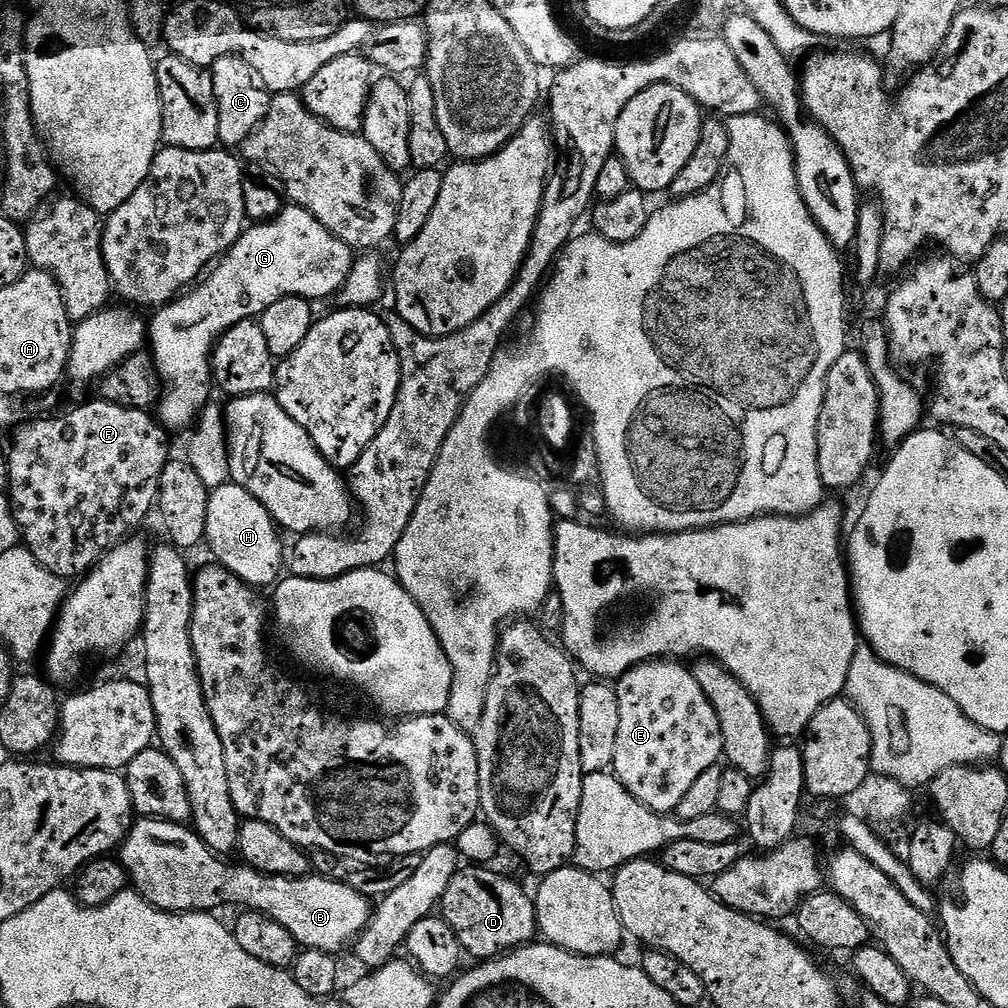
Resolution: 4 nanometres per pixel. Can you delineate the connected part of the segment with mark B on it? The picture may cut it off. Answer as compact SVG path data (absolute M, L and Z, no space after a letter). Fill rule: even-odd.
M140 818L127 829L119 849L118 856L124 868L128 871L131 887L140 893L146 902L153 904L164 912L207 912L215 913L215 908L223 904L244 904L250 912L261 912L269 916L278 926L286 926L296 939L301 949L322 950L340 954L344 947L351 945L359 936L361 929L368 925L368 919L374 911L369 897L358 894L358 890L350 890L337 880L328 880L319 874L306 876L267 876L258 870L245 866L243 863L227 864L227 859L221 858L206 846L201 836L196 835L191 827L173 824L171 820L155 818Z

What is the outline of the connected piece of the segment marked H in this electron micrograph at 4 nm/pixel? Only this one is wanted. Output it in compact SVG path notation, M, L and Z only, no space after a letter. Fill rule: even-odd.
M231 482L211 489L210 510L206 510L206 548L216 555L219 567L235 574L242 583L264 590L267 584L275 585L281 579L286 548L280 545L279 535L276 521L254 494Z

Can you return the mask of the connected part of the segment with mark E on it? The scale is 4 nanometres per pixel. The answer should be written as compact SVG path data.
M676 658L648 660L634 666L626 675L615 681L618 694L618 746L614 749L611 771L620 779L622 786L638 798L650 810L665 814L675 813L678 802L690 791L690 786L710 766L720 764L722 726L718 726L718 714L710 706L710 698L702 694L691 667Z

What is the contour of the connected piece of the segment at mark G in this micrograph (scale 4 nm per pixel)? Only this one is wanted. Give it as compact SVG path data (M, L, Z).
M285 206L272 220L245 227L234 246L220 257L215 267L191 291L165 304L155 313L157 316L150 320L150 351L156 362L156 375L162 385L158 396L159 423L168 430L187 429L209 407L208 395L214 392L212 350L222 333L243 320L256 320L266 309L274 306L274 302L287 296L301 296L309 302L324 300L327 296L335 297L350 274L353 259L353 249L330 234L330 230L326 230L326 226L322 226L322 222L318 222L318 218L314 218L314 214L305 208Z

